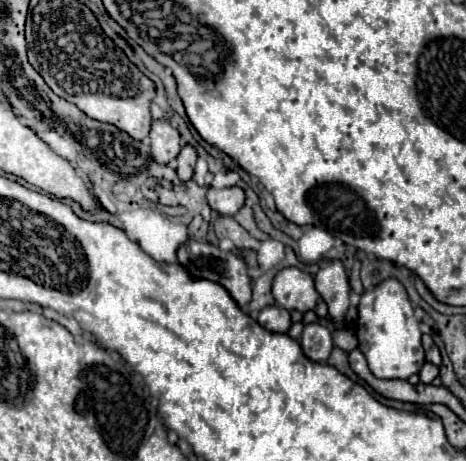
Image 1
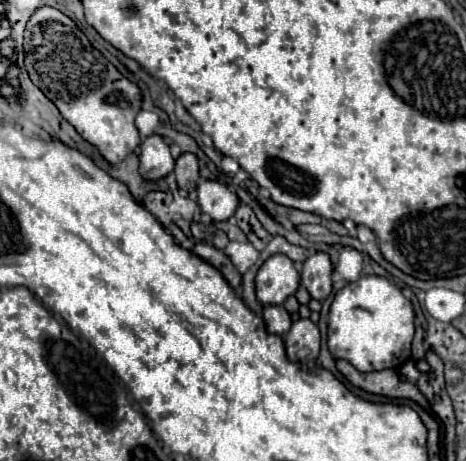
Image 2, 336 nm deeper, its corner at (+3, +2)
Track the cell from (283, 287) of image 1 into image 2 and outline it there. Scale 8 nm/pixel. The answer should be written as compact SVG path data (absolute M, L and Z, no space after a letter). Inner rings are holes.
M283 254L267 258L255 276L255 294L263 306L283 304L285 298L295 294L297 288L299 274L293 268L293 262Z

